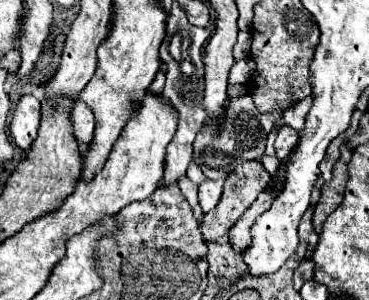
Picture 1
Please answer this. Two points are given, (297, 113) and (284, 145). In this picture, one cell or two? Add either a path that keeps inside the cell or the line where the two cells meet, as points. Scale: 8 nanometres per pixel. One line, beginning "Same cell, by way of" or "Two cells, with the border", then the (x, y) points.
Two cells, with the border (278, 129), (281, 128), (281, 125), (290, 124), (290, 126), (293, 127), (295, 131), (298, 131), (300, 134)

